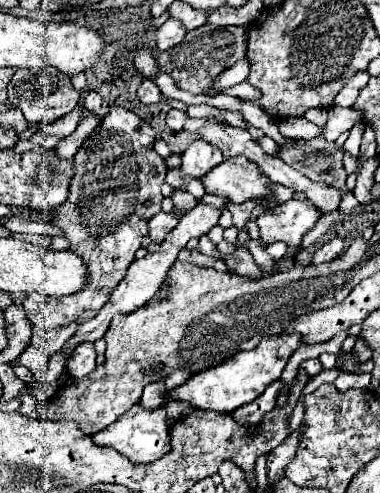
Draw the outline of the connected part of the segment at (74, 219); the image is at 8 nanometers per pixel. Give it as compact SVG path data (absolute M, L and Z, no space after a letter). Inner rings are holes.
M117 106L103 118L95 134L91 134L75 154L75 176L71 180L69 198L63 206L55 208L53 224L63 228L65 238L71 242L71 250L85 260L89 268L89 284L83 292L57 300L25 298L23 308L33 324L33 336L19 356L19 364L31 370L33 382L17 396L17 400L21 400L19 412L23 416L39 418L37 398L35 394L29 394L31 388L43 380L49 358L75 334L75 326L93 318L93 314L97 314L107 302L113 288L125 278L127 266L135 260L135 252L147 236L147 222L161 212L161 184L165 182L167 166L153 150L155 136L153 132L149 136L149 130L153 128L147 122Z

